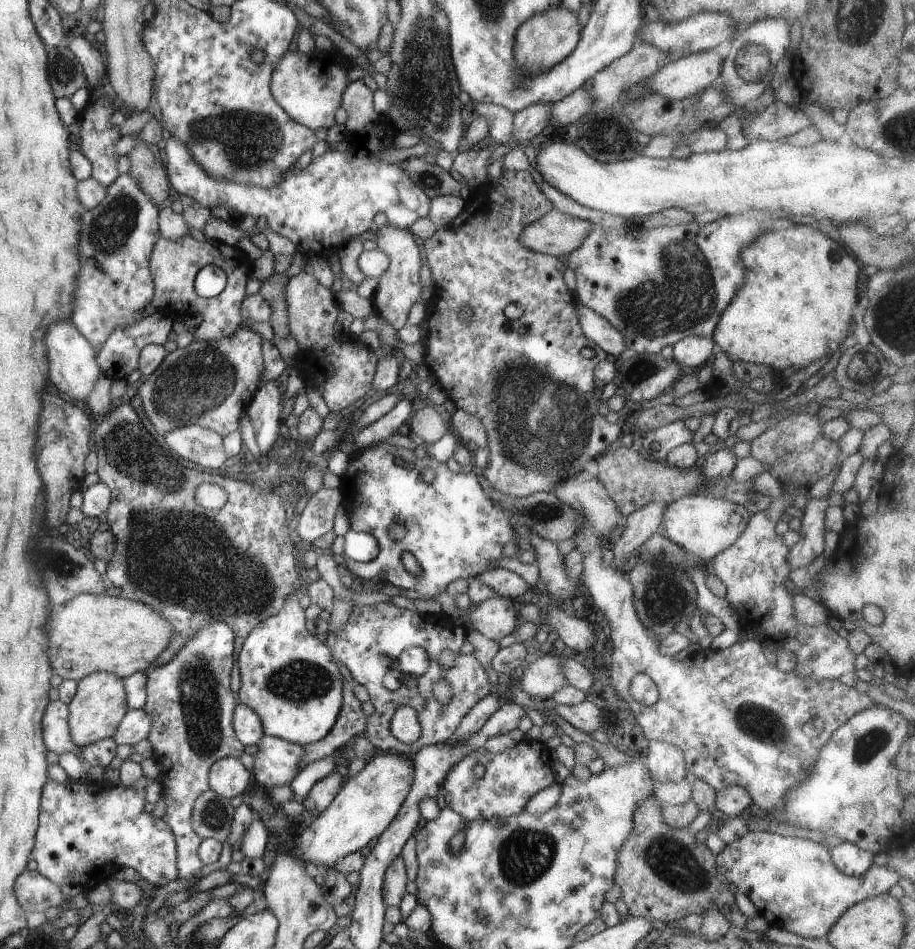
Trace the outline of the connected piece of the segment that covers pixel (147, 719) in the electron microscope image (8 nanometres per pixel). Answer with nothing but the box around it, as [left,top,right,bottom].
[112,709,152,745]

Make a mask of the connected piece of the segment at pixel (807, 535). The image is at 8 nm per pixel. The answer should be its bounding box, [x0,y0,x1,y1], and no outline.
[786,496,827,570]

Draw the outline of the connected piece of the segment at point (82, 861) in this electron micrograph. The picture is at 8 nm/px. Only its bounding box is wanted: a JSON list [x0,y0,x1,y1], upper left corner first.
[32,776,178,888]

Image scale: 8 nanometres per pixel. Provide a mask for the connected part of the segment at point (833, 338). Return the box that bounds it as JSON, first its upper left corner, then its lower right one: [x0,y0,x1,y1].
[710,224,859,371]

